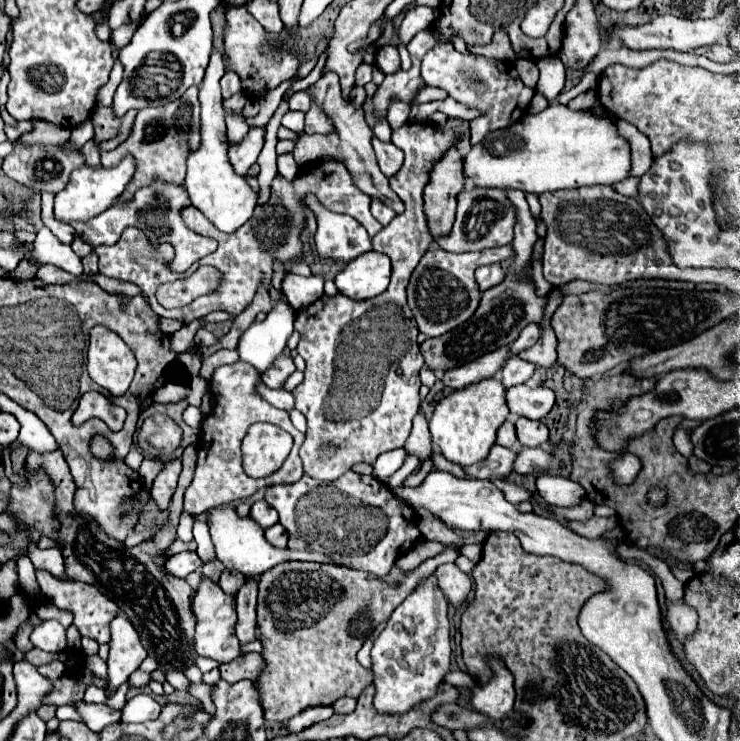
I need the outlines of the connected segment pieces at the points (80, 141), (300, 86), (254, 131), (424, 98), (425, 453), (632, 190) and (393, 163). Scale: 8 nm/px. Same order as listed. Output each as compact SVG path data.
M90 117L84 124L80 124L80 126L76 126L76 128L72 130L72 138L70 138L70 142L68 142L68 148L80 148L80 146L84 146L92 136L94 136L94 128L92 128L92 118Z
M322 54L322 56L320 56L320 60L318 60L318 64L316 64L316 68L314 68L306 78L296 80L296 84L292 84L292 86L284 92L284 96L288 96L288 94L296 94L296 92L306 90L308 86L312 86L312 84L320 78L320 74L322 74L322 68L324 68L324 56L326 56L326 54Z
M250 128L250 132L242 138L240 144L230 144L228 146L228 158L236 174L246 174L248 168L256 162L262 146L264 146L264 136L266 128Z
M424 86L424 88L416 94L416 98L412 100L412 104L424 104L424 102L430 102L430 100L442 100L442 98L446 98L446 96L448 96L448 94L446 94L444 90Z
M420 411L414 417L412 422L412 430L408 439L404 444L404 449L410 453L418 456L421 461L420 470L416 474L410 474L402 486L418 486L420 480L426 478L426 474L430 472L432 466L432 452L433 444L431 442L431 434L429 432L428 421Z
M628 177L627 179L614 184L612 187L613 189L625 196L628 197L635 197L637 200L639 200L639 194L638 194L638 184L640 179L636 177Z
M376 136L372 138L372 146L376 152L376 160L378 160L378 168L390 178L398 172L404 161L404 154L398 150L392 142L382 142Z

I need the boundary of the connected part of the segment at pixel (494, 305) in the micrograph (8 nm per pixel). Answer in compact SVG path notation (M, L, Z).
M506 276L506 280L482 294L480 306L476 314L464 322L462 326L450 330L448 334L440 338L428 338L424 344L420 344L420 352L424 356L424 362L430 370L440 370L446 372L450 368L462 366L466 362L472 362L488 352L494 352L502 346L508 346L520 330L528 324L538 324L544 318L544 304L546 298L536 296L534 282L528 278L516 278L516 276Z

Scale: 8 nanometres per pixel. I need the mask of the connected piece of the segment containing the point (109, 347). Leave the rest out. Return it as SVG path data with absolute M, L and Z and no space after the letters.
M94 326L90 330L90 346L88 346L88 374L90 378L106 388L112 396L122 396L132 378L134 378L134 370L136 370L136 358L132 354L132 350L122 342L122 338L114 332L108 332L106 326Z

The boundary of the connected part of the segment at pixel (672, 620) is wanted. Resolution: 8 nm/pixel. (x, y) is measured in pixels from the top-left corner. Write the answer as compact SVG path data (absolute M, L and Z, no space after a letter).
M680 598L676 602L666 602L666 604L668 604L666 620L668 620L670 628L676 632L678 640L686 642L686 636L690 636L696 630L696 620L698 620L696 610L692 610L684 602L684 598Z

